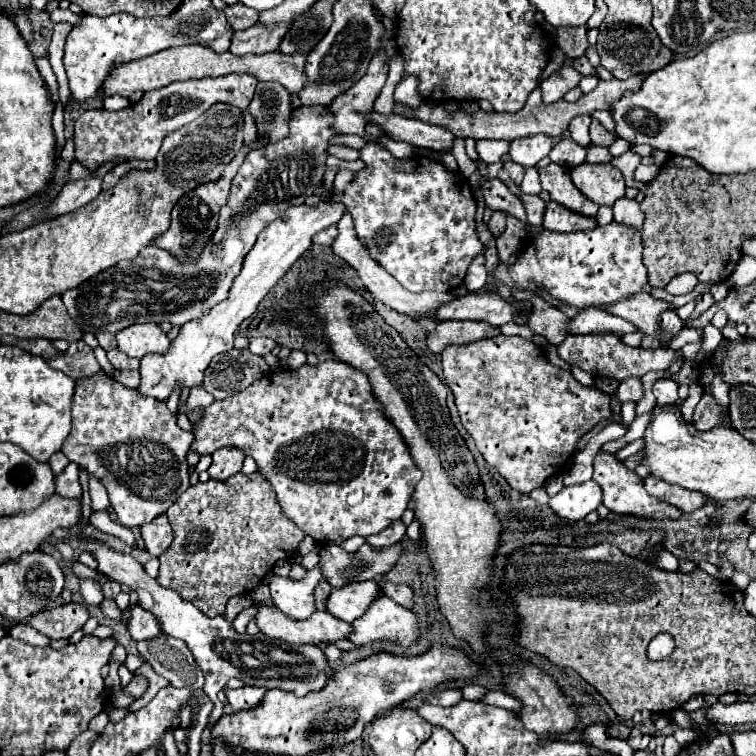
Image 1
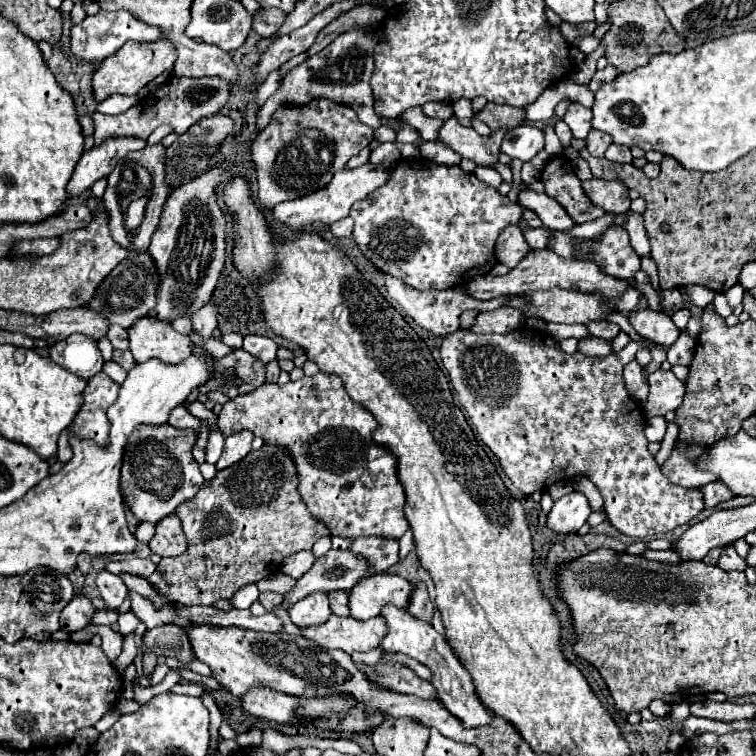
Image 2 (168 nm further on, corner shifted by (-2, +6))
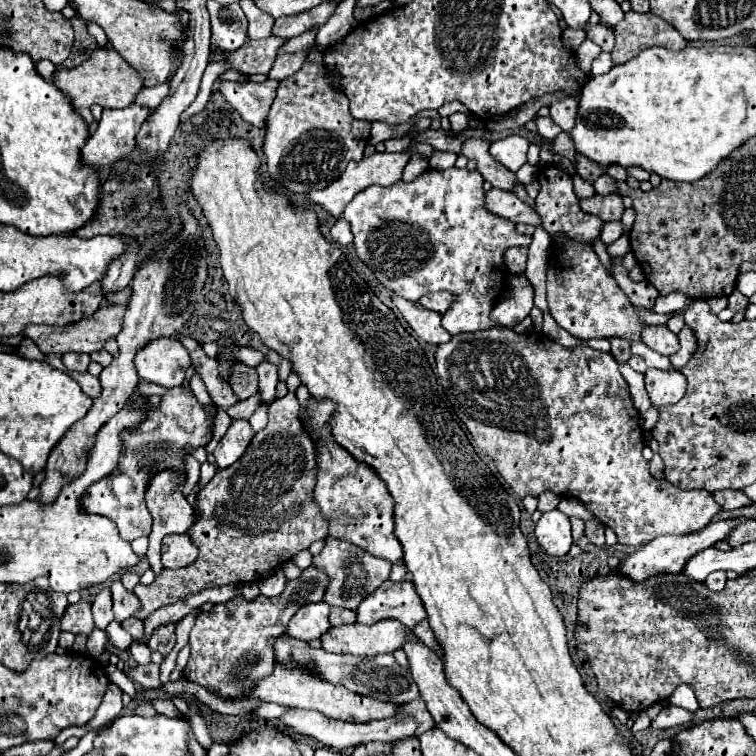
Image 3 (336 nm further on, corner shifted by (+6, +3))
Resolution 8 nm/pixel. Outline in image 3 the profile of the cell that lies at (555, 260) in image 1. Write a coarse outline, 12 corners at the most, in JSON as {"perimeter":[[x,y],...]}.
{"perimeter":[[621,235],[617,241],[607,245],[607,253],[623,257],[631,251],[629,237]]}

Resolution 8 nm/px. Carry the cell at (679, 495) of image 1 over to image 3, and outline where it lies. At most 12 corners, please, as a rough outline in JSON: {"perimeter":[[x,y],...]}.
{"perimeter":[[721,489],[713,493],[717,503],[725,509],[749,505],[749,497],[741,491]]}

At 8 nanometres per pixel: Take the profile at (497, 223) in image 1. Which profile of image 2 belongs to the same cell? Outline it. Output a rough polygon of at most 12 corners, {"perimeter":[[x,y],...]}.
{"perimeter":[[507,226],[497,238],[497,260],[515,268],[529,254],[519,228]]}

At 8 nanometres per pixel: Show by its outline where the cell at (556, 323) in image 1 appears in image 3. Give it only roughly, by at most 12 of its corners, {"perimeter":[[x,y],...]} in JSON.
{"perimeter":[[609,337],[613,357],[629,361],[629,343],[621,337]]}

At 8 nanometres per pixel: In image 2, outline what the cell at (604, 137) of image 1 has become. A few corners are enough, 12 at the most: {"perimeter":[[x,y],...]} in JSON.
{"perimeter":[[591,130],[587,142],[589,154],[603,158],[611,146],[609,134]]}

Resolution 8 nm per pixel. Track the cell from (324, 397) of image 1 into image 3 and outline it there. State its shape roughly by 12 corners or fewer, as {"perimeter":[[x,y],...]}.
{"perimeter":[[335,401],[299,421],[317,457],[315,505],[331,537],[397,563],[393,497],[335,443]]}

